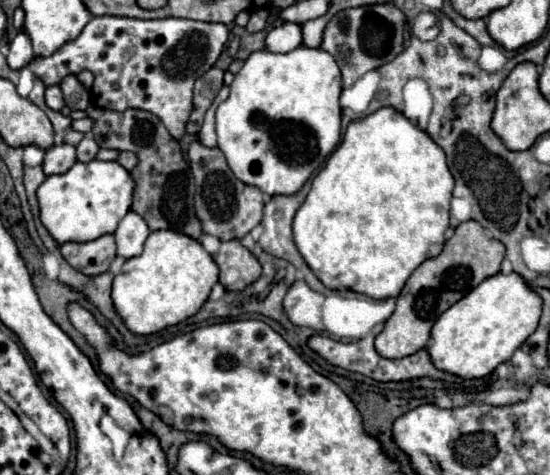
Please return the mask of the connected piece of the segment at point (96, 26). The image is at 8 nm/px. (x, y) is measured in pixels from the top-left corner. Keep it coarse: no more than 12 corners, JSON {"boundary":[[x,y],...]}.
{"boundary":[[94,16],[28,66],[90,70],[98,108],[156,114],[178,140],[226,47],[214,22]]}

